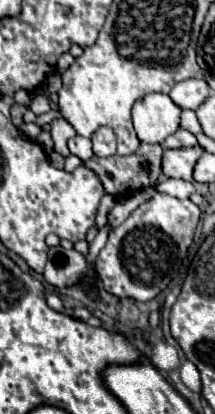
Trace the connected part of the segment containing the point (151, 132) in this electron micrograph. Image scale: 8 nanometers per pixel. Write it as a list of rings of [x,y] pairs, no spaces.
[[[149,93],[135,101],[133,105],[133,125],[139,141],[143,143],[163,143],[167,135],[175,133],[179,129],[179,117],[181,117],[181,107],[171,101],[169,95],[163,93]]]

